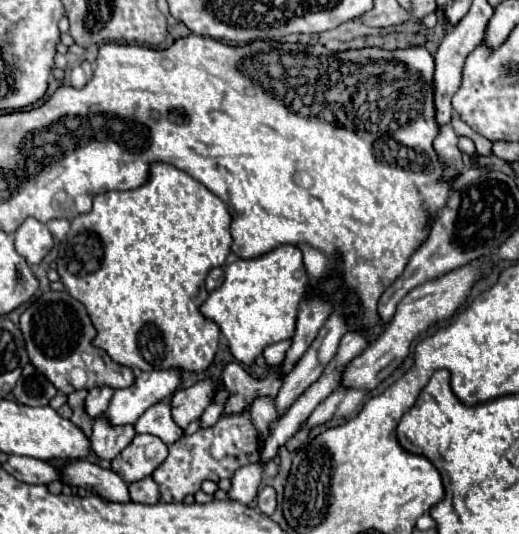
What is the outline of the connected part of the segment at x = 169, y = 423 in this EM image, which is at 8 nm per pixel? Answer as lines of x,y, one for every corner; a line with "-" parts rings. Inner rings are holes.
164,402
154,404
138,418
136,432
138,434
154,434
154,436
162,438
166,444
176,442
184,434
184,430
172,418
170,404
164,404

